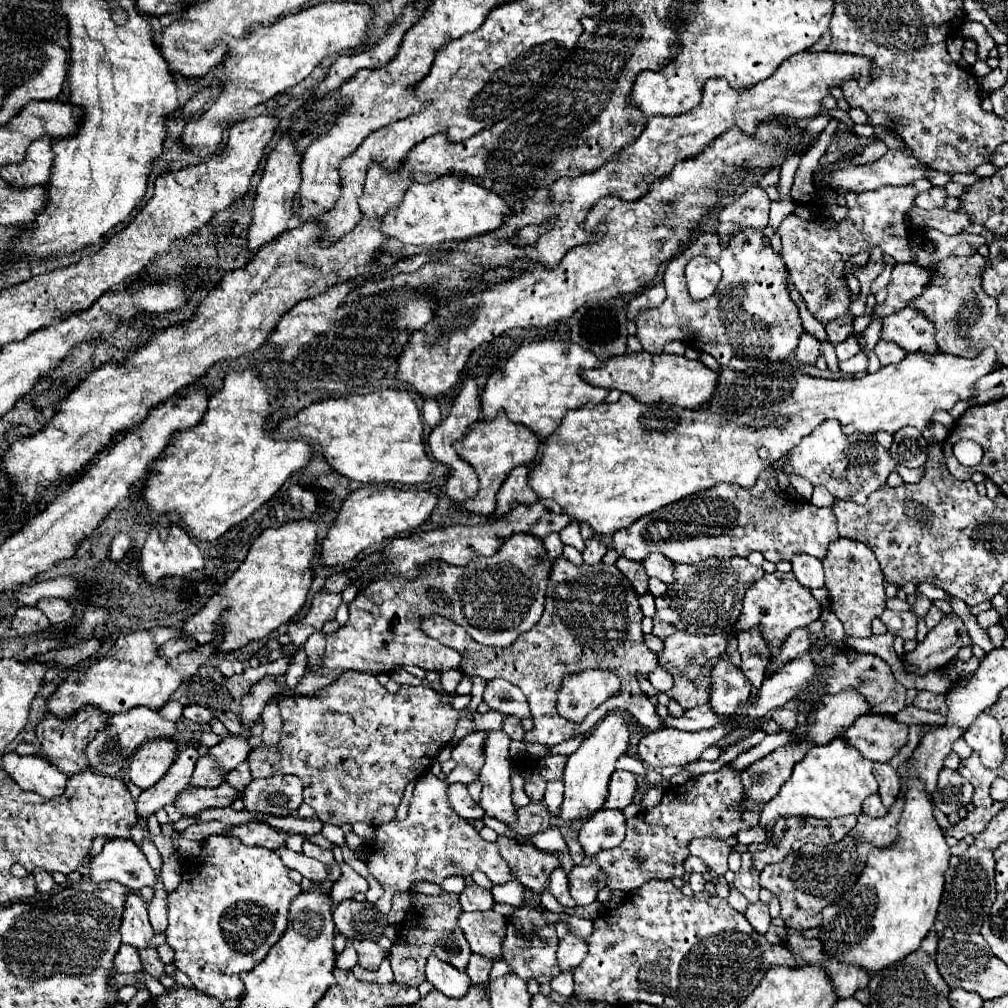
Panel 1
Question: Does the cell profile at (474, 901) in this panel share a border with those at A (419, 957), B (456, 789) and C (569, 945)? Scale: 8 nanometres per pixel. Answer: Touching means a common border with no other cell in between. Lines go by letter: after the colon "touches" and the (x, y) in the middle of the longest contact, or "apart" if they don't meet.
A: touches (459, 903)
B: apart
C: apart

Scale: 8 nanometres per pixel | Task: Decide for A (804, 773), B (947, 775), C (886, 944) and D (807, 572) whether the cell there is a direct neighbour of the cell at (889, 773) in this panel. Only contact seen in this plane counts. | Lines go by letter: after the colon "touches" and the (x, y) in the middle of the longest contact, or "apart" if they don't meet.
A: touches (875, 778)
B: apart
C: touches (902, 784)
D: apart

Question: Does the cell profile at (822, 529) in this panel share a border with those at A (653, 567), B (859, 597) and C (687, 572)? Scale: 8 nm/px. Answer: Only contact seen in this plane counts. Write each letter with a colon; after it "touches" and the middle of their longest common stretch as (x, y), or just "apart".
A: touches (661, 554)
B: touches (828, 547)
C: touches (711, 558)

